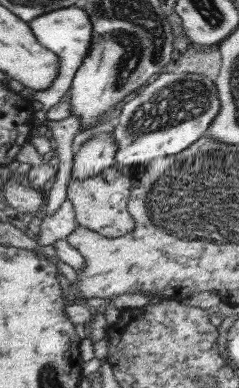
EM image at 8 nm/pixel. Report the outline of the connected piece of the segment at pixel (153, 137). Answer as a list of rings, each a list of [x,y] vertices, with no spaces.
[[[158,74],[122,106],[115,120],[112,131],[112,140],[116,142],[115,162],[145,166],[154,158],[175,155],[205,134],[219,108],[216,88],[203,74]]]

